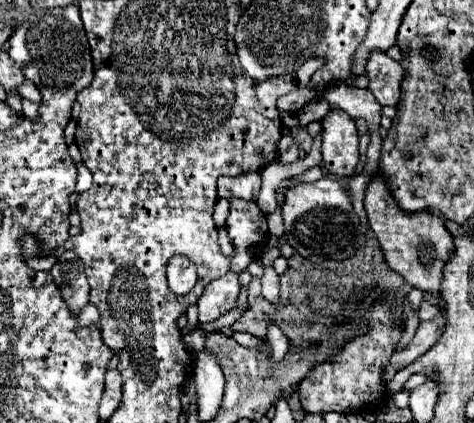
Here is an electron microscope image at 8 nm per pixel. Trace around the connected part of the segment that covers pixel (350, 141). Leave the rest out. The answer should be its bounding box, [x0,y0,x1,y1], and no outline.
[321,109,359,177]

